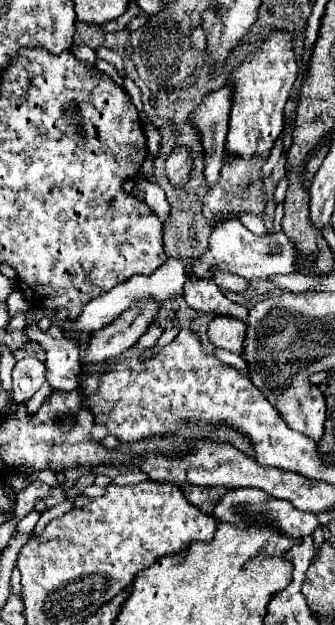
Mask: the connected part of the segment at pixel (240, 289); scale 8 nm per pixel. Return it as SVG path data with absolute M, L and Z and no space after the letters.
M211 270L211 278L215 280L215 284L219 288L225 288L225 290L231 290L231 292L237 292L237 294L243 294L247 290L247 282L239 276L233 276L233 274L227 274L227 272L221 272L221 270Z

